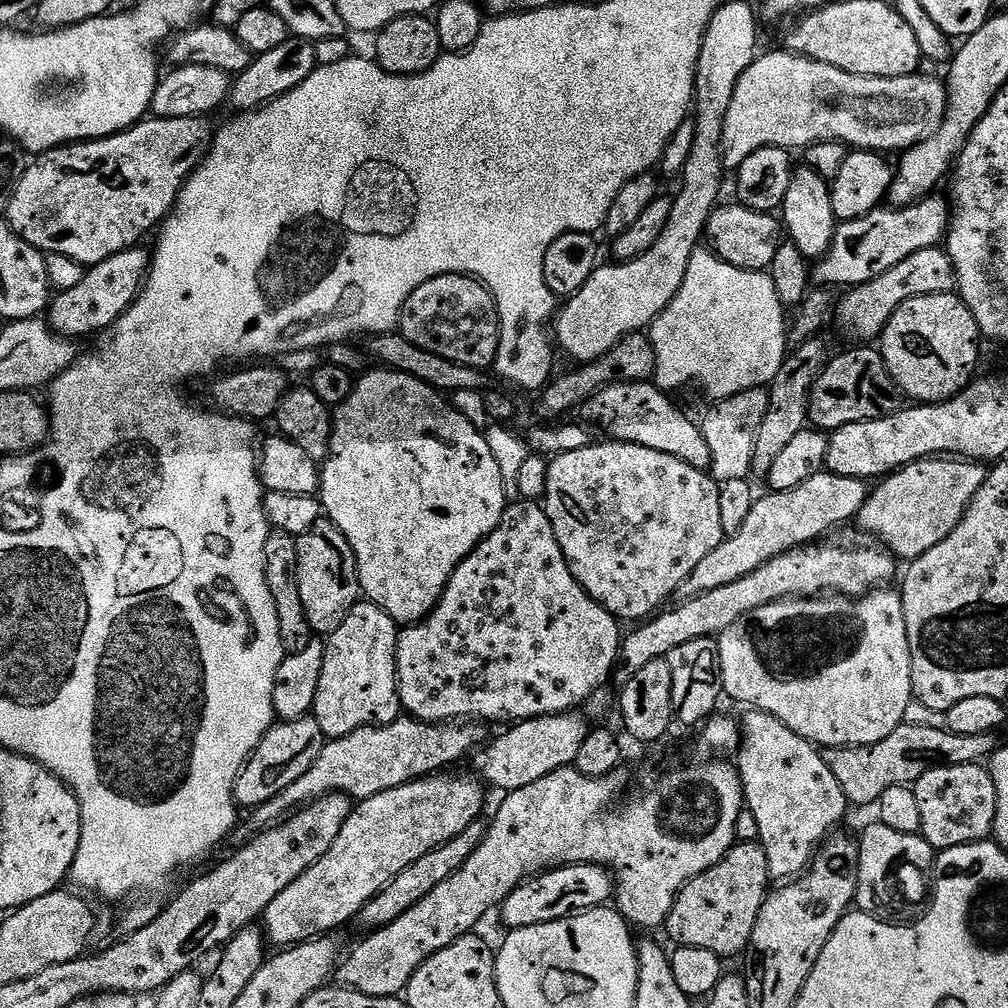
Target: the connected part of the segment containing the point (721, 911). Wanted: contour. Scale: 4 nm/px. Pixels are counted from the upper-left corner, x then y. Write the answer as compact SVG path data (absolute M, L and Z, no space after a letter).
M758 842L733 844L731 850L717 864L688 881L676 895L666 925L666 931L673 940L673 945L681 948L698 946L698 950L710 950L710 954L721 958L736 956L739 952L741 955L754 934L754 922L758 922L758 910L762 910L762 902L768 897L770 891L768 883L770 877L764 847Z

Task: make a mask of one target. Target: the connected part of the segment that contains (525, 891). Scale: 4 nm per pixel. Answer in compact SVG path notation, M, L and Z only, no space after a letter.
M561 864L523 880L499 905L505 929L538 926L585 912L587 908L607 905L614 896L614 881L609 869L601 864Z

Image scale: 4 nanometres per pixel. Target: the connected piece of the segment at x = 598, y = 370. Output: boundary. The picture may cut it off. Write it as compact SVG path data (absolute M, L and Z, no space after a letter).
M644 334L627 336L622 338L622 342L618 342L618 346L614 346L602 358L592 360L588 364L580 364L573 372L568 372L565 376L557 375L539 393L540 412L545 416L545 421L556 422L564 418L559 418L559 416L564 416L567 412L575 413L581 404L586 403L594 393L602 390L608 384L624 380L651 381L655 374L656 355L651 339Z

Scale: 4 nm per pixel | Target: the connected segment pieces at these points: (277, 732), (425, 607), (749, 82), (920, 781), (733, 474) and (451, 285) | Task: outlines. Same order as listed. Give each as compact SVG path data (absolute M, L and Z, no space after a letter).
M309 714L297 720L280 720L273 723L262 738L262 742L252 751L240 776L236 779L233 798L241 809L251 810L266 803L270 798L282 794L290 782L298 782L323 750L326 737L322 726L318 726L315 715Z
M365 371L353 383L352 392L346 398L346 402L342 402L335 409L328 459L323 461L320 470L318 499L323 515L331 520L334 526L338 526L338 530L342 530L342 534L354 550L363 599L367 603L377 604L390 619L396 621L397 625L411 626L428 619L428 615L436 609L436 604L442 598L444 588L450 582L457 566L500 525L506 507L506 497L502 470L498 470L498 462L494 462L494 454L490 454L490 446L486 446L484 432L474 427L453 406L451 399L445 393L436 391L426 382L405 372L380 371L384 372Z
M783 50L784 52L768 52L757 55L756 60L742 74L738 86L734 90L734 98L730 98L730 110L726 113L726 130L724 131L724 166L725 169L735 170L754 154L754 150L763 148L786 148L795 150L807 150L814 144L824 144L828 140L837 140L839 144L848 145L852 150L867 150L869 152L879 152L889 154L888 152L903 153L912 148L918 142L930 138L942 126L944 113L948 111L948 90L943 79L935 80L932 76L920 76L913 74L910 76L859 76L850 74L846 70L838 70L838 66L830 66L826 62L811 60L809 56L802 56L798 52Z
M929 774L918 778L914 785L918 807L922 814L919 835L934 850L977 844L992 836L996 817L996 791L991 775L960 776L964 774Z
M765 387L751 388L742 394L732 395L728 399L713 403L700 427L706 444L710 447L710 474L717 483L747 479L751 475L754 442L757 438L758 427L769 412L769 394Z
M451 272L430 278L430 282L422 282L422 286L418 286L418 290L414 290L410 298L406 298L406 302L400 307L398 332L410 342L414 342L414 346L430 350L430 354L450 358L450 362L458 362L462 366L488 370L495 365L498 354L500 315L496 309L496 299L480 281L473 280L471 276Z

